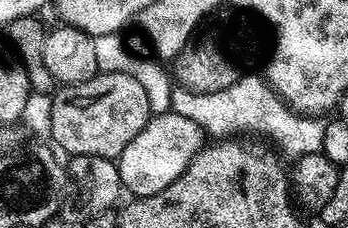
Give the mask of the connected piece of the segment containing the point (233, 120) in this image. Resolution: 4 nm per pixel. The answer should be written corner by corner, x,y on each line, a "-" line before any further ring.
239,76
238,81
232,83
232,87
224,87
224,91
215,93
194,93
191,89
185,89
183,85
175,84
171,91
171,110
176,115
184,115
195,121
201,127
203,134
210,136
211,133
211,138
214,139
226,139
231,135
262,135
258,133
264,133
266,136
280,141
288,152
294,153
293,155
322,152
326,121
321,116
307,115
291,108
261,76
258,77

